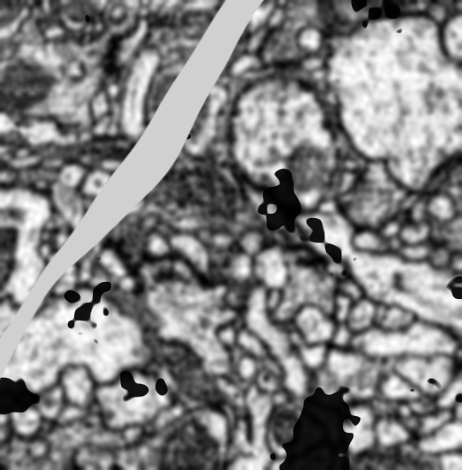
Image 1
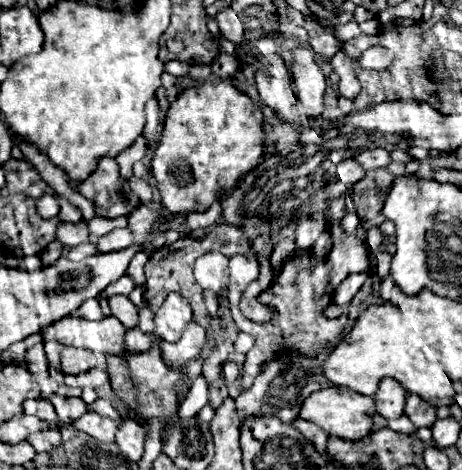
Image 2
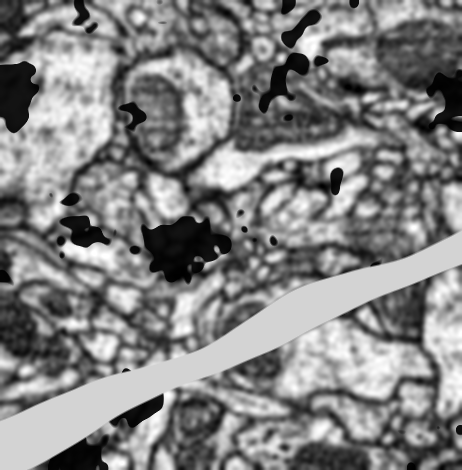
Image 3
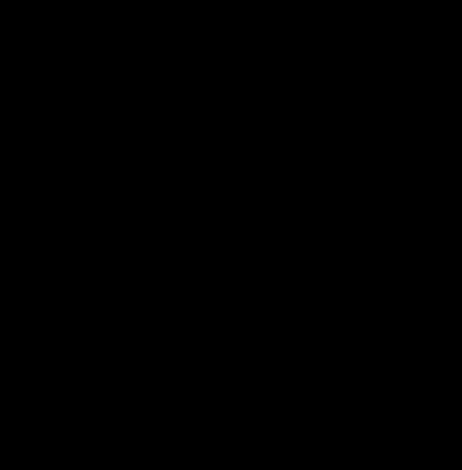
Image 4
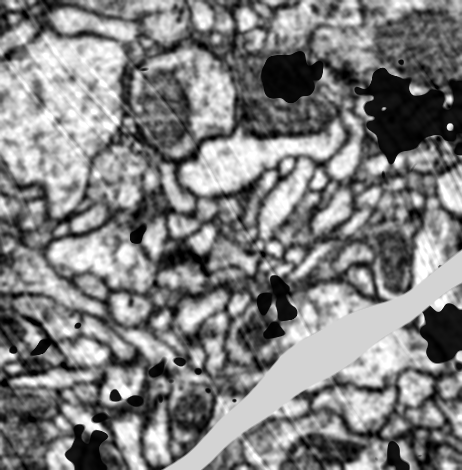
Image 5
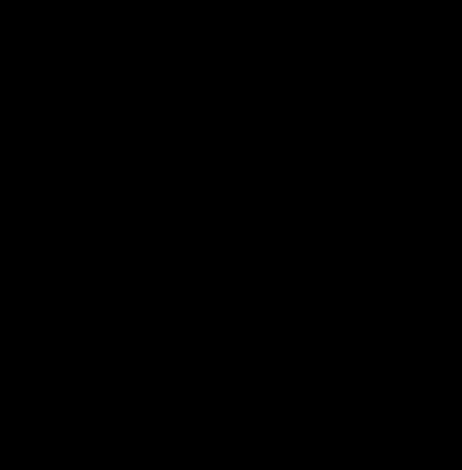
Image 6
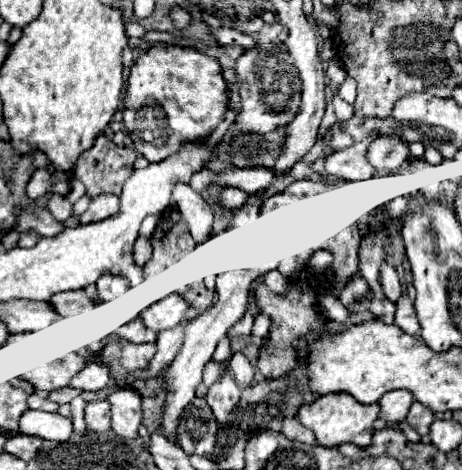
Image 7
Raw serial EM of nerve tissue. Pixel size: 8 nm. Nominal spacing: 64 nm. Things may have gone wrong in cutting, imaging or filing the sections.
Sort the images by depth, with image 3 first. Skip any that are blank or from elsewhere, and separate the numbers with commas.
3, 5, 7, 1, 2

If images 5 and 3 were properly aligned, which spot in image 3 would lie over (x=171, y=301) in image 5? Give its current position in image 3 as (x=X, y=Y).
(x=175, y=300)

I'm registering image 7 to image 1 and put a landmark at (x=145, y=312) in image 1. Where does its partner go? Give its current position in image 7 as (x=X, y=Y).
(x=321, y=336)

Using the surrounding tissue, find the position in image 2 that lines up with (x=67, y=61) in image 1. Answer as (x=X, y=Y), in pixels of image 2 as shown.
(x=388, y=48)

